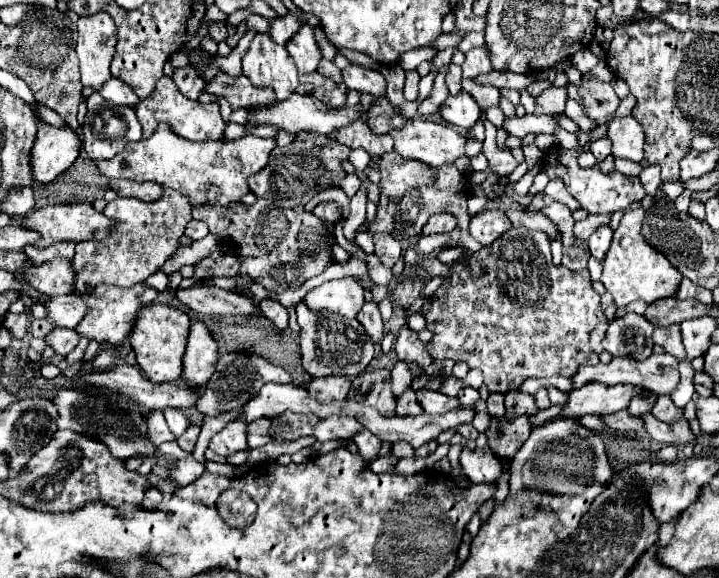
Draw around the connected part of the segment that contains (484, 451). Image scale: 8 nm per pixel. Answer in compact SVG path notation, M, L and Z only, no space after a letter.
M463 448L461 466L473 484L483 484L483 482L493 484L493 482L497 482L499 474L503 470L499 456L493 454L489 448L473 448L473 450Z

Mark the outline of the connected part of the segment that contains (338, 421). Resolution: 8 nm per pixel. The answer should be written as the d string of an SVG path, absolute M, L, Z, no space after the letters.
M331 416L321 420L315 426L315 438L319 442L327 442L327 440L335 440L335 438L343 438L349 440L353 438L361 428L361 422L357 422L355 416Z

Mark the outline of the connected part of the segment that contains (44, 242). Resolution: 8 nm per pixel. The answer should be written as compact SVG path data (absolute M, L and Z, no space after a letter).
M77 202L77 204L59 204L59 206L43 206L39 210L29 212L23 220L19 220L29 230L37 230L41 234L41 240L37 246L45 248L55 242L79 242L79 240L103 240L113 232L113 220L109 220L103 212L97 212L93 204Z

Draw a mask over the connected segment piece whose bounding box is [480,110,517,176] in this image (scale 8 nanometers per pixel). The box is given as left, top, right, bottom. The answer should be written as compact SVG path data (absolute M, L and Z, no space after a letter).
M481 110L480 119L483 121L485 128L485 144L483 144L483 154L489 160L489 168L499 174L499 176L509 176L515 168L517 168L517 160L513 158L513 154L509 150L501 150L495 148L495 132L497 128L491 124L486 118L486 112Z

